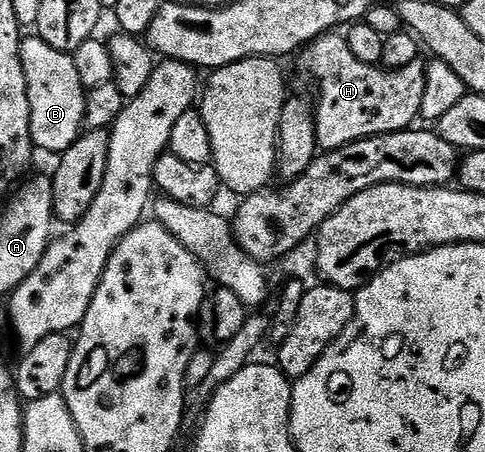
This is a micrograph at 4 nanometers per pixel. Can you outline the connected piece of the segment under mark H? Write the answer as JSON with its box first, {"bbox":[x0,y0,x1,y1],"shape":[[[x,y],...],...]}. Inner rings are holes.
{"bbox":[300,33,426,152],"shape":[[[327,33],[313,39],[300,52],[302,67],[310,79],[318,83],[318,107],[314,111],[314,133],[323,152],[335,151],[357,139],[373,135],[387,135],[415,126],[424,99],[426,63],[413,59],[406,67],[387,70],[377,75],[377,70],[362,65],[352,65],[350,50],[345,38],[338,33]]]}

